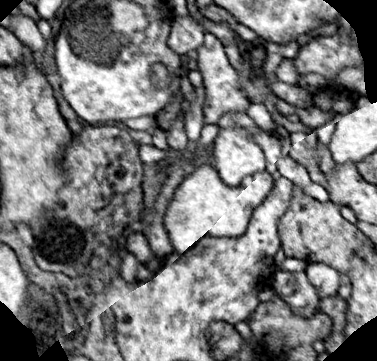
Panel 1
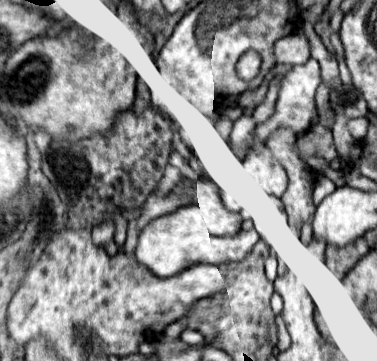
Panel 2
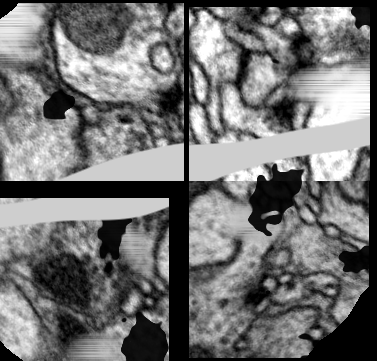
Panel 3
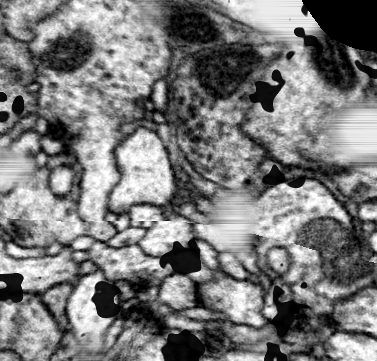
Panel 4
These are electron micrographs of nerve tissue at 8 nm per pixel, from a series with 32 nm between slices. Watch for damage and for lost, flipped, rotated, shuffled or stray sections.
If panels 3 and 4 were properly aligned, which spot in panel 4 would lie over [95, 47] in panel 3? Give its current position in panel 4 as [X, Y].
[311, 227]

